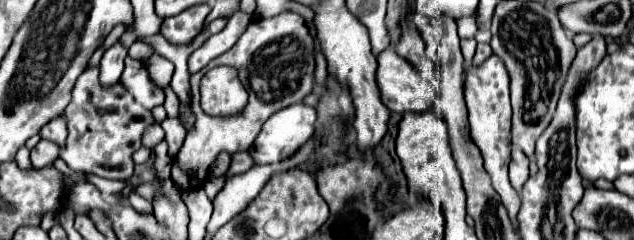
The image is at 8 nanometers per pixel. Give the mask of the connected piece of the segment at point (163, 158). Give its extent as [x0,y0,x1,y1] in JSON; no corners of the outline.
[152,142,172,180]

